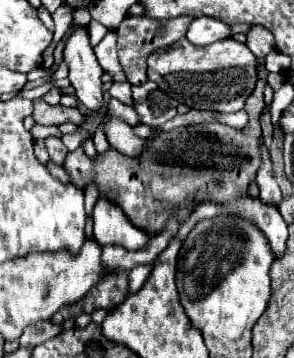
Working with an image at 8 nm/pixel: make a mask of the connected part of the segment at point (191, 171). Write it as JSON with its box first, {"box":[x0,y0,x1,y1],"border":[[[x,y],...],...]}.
{"box":[118,83,264,235],"border":[[[258,83],[246,101],[250,123],[244,129],[212,121],[178,127],[168,133],[156,131],[150,139],[146,139],[142,155],[126,157],[118,153],[118,203],[122,211],[136,227],[156,235],[164,229],[170,217],[188,219],[200,201],[226,203],[230,199],[248,197],[248,187],[262,165],[262,129],[258,123],[262,109],[264,83]]]}

